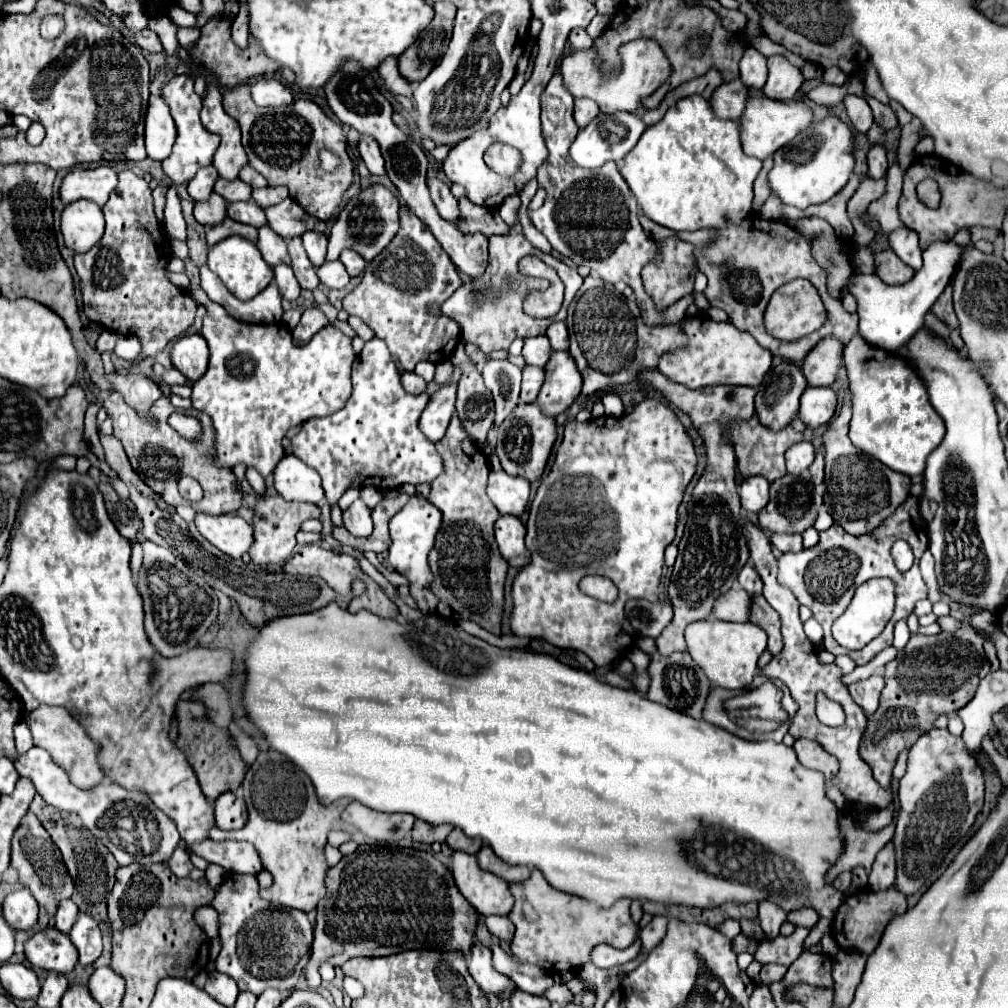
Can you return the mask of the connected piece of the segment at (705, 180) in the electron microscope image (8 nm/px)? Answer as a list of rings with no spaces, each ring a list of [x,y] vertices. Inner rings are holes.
[[[685,97],[677,101],[677,105],[673,105],[659,123],[645,129],[641,141],[625,155],[621,175],[643,207],[643,213],[671,231],[697,231],[725,225],[725,217],[729,221],[745,221],[751,213],[753,181],[757,179],[763,163],[743,153],[739,135],[739,123],[719,119],[709,101],[703,97]]]

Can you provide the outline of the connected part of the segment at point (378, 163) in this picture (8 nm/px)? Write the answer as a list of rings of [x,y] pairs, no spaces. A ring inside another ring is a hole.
[[[361,135],[359,143],[357,143],[357,151],[359,151],[361,159],[365,161],[367,169],[369,169],[373,175],[385,175],[385,161],[383,161],[383,157],[381,157],[379,145],[373,143],[371,137]]]

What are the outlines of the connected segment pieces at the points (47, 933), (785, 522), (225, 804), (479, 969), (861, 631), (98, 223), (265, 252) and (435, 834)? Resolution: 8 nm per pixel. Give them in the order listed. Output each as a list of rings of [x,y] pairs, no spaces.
[[[55,927],[43,929],[25,941],[25,957],[33,967],[69,973],[77,963],[77,947]]]
[[[791,473],[783,475],[781,479],[771,483],[769,493],[771,493],[771,499],[767,507],[759,511],[759,525],[767,533],[803,533],[815,523],[817,511],[823,505],[823,501],[815,497],[813,483],[801,475],[791,475]]]
[[[223,793],[215,801],[215,821],[217,821],[217,827],[223,831],[243,827],[247,821],[245,801],[235,793]]]
[[[475,939],[475,943],[471,945],[467,967],[469,967],[469,973],[473,975],[473,979],[483,989],[483,993],[499,995],[499,993],[509,991],[509,979],[505,979],[505,975],[497,973],[491,967],[491,951],[485,945],[481,945],[479,939]]]
[[[889,578],[870,579],[855,590],[847,611],[833,623],[833,637],[845,649],[863,649],[875,639],[891,619],[895,608],[895,584]]]
[[[79,199],[69,203],[61,215],[65,245],[75,253],[89,251],[103,237],[105,221],[101,207],[93,201]]]
[[[269,225],[259,227],[257,249],[261,251],[263,259],[265,259],[271,267],[275,267],[275,265],[279,265],[279,263],[289,263],[285,239],[283,239],[283,237],[277,237],[277,233],[273,233],[273,229],[269,229]]]
[[[415,821],[415,825],[413,825],[413,841],[427,843],[427,845],[431,845],[435,841],[443,843],[447,839],[447,835],[451,833],[451,829],[453,829],[451,825],[429,825],[425,821]]]

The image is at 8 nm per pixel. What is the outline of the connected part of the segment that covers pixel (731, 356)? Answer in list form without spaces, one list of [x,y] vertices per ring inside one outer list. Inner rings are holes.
[[[703,315],[685,317],[679,325],[687,335],[687,343],[661,355],[657,369],[665,377],[689,389],[701,389],[707,385],[761,385],[765,373],[771,367],[773,355],[769,349],[763,349],[749,333],[739,331],[731,323],[717,323]]]

